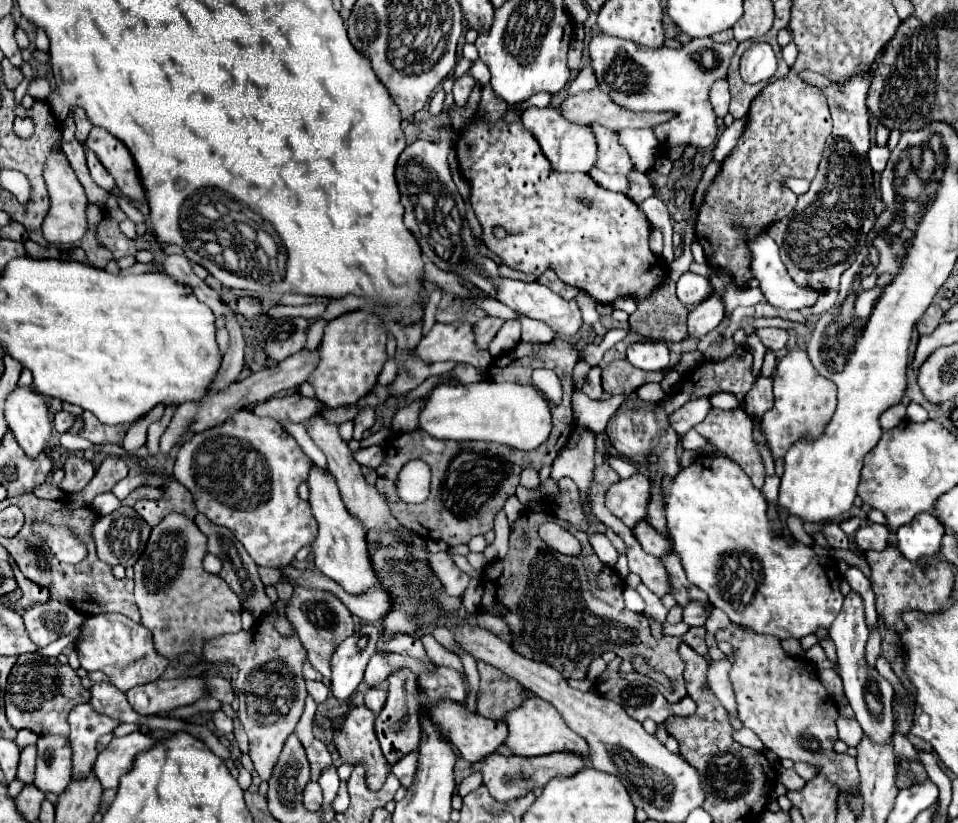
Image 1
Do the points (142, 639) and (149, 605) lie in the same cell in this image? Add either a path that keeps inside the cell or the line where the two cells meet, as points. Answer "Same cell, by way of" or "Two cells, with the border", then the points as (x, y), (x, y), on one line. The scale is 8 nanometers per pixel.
Two cells, with the border (140, 623), (153, 633), (155, 648), (163, 656), (169, 658), (169, 660), (173, 664)

